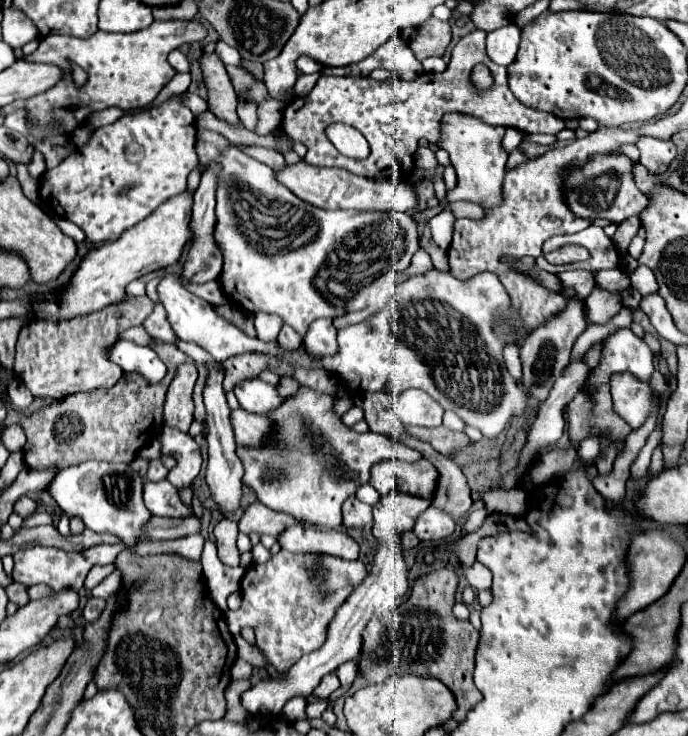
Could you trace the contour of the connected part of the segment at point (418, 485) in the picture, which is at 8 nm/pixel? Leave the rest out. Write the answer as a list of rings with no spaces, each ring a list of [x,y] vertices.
[[[389,459],[373,465],[371,485],[381,493],[399,489],[403,493],[413,493],[419,497],[433,497],[437,491],[439,471],[427,459],[417,463],[405,463],[399,459]]]

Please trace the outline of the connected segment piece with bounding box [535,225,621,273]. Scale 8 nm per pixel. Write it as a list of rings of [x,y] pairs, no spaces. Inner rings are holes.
[[[589,225],[587,229],[573,233],[573,235],[559,235],[559,237],[551,237],[549,241],[545,241],[543,245],[543,255],[535,259],[535,265],[539,269],[545,269],[549,273],[559,273],[559,271],[567,271],[567,269],[585,269],[591,273],[603,271],[603,269],[619,269],[621,267],[621,255],[615,247],[615,243],[603,233],[601,227]],[[563,245],[583,245],[589,249],[591,259],[583,261],[583,263],[571,263],[571,265],[551,265],[543,255],[563,247]]]

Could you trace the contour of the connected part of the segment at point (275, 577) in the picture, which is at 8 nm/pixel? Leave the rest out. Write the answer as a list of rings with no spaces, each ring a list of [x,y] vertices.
[[[279,551],[269,563],[253,563],[241,579],[241,607],[227,611],[227,626],[235,636],[245,625],[253,627],[256,644],[263,649],[277,671],[289,671],[305,653],[319,649],[325,641],[329,621],[337,613],[337,605],[353,593],[365,579],[367,567],[363,561],[345,561],[329,555],[293,555]]]

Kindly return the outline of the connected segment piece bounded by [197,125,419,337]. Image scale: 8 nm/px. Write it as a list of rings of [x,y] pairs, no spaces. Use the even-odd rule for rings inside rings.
[[[197,125],[197,155],[199,155],[199,165],[201,171],[205,171],[205,165],[209,165],[209,161],[217,161],[217,165],[221,165],[221,173],[217,173],[217,207],[215,207],[215,215],[217,215],[217,225],[215,225],[215,239],[223,251],[225,263],[219,275],[219,283],[225,289],[225,297],[229,301],[239,303],[241,309],[249,311],[249,313],[269,313],[269,315],[279,315],[283,319],[283,323],[291,325],[301,337],[305,337],[309,325],[317,319],[335,319],[341,317],[345,313],[351,311],[361,311],[367,307],[367,297],[369,297],[369,287],[371,283],[381,277],[383,273],[387,273],[391,267],[399,267],[405,269],[413,257],[413,253],[419,249],[419,237],[417,237],[417,225],[411,219],[409,213],[395,213],[395,211],[325,211],[319,207],[313,207],[305,201],[301,201],[299,197],[295,197],[285,185],[281,185],[277,181],[277,177],[273,177],[273,169],[255,161],[253,157],[241,153],[241,149],[233,143],[229,143],[227,137],[223,137],[221,133],[203,129]]]

